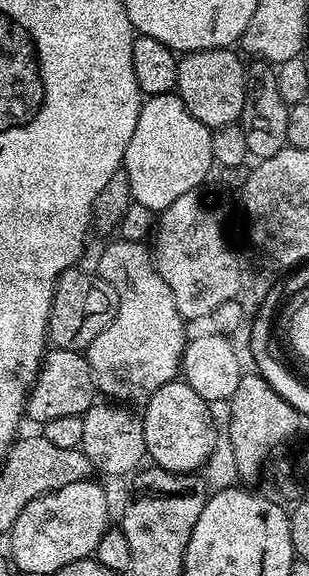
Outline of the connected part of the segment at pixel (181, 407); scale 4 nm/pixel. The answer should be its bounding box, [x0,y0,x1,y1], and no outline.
[143,381,219,475]

